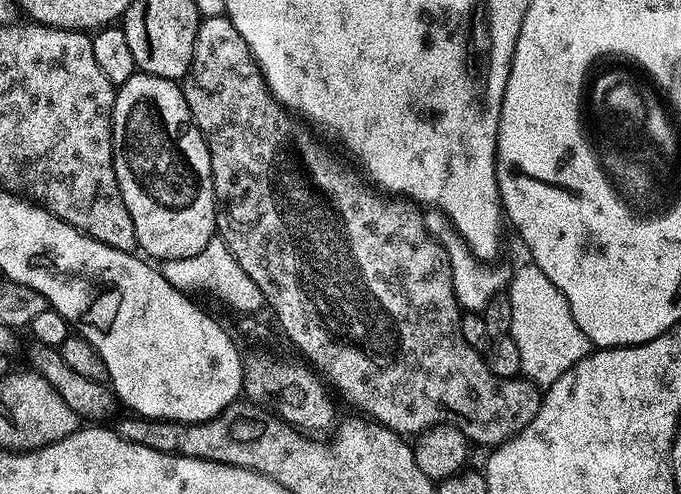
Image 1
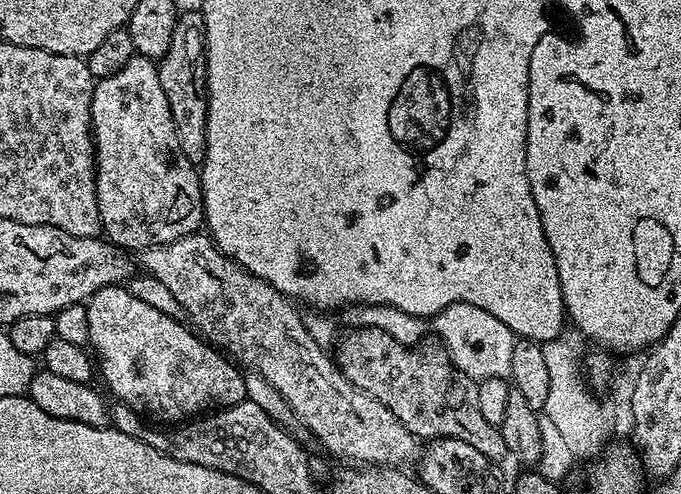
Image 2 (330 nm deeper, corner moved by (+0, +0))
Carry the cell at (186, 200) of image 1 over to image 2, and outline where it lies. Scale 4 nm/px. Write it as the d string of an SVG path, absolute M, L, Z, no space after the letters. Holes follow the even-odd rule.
M132 56L118 74L110 74L110 78L96 80L92 90L92 139L96 141L96 193L98 194L98 214L103 235L111 243L122 249L143 250L156 244L169 244L183 236L190 236L201 231L204 224L204 195L200 189L200 174L197 165L182 154L182 146L178 138L178 130L174 126L174 118L170 110L170 102L166 102L166 90L162 90L162 82L158 78L158 67L145 56Z

